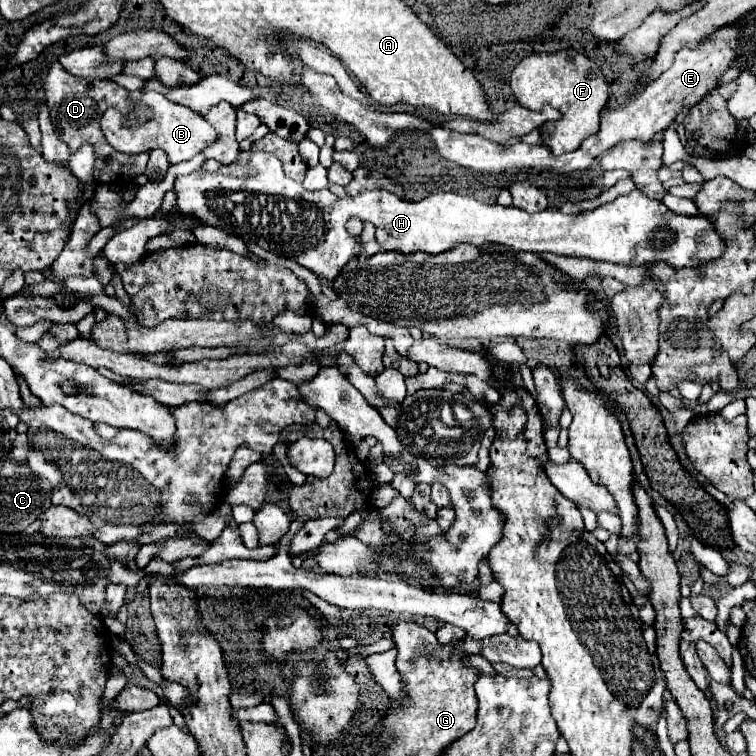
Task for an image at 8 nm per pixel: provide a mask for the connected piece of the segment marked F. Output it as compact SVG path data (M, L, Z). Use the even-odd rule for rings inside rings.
M577 51L539 53L529 55L517 63L511 73L511 91L519 105L529 111L543 111L545 105L561 111L561 119L547 121L539 127L541 143L549 147L553 155L563 155L579 149L585 137L599 131L599 113L609 99L609 89L601 69Z

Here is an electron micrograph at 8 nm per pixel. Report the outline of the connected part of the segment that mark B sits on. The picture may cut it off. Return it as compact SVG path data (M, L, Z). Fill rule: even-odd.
M143 91L141 99L135 101L135 107L131 113L121 113L115 107L109 107L101 119L101 129L107 141L121 153L141 153L141 151L151 151L159 147L167 153L169 163L189 161L191 157L201 153L207 145L211 145L217 139L215 129L201 115L165 99L157 91ZM139 105L145 105L149 109L149 119L145 119L143 123L137 123L137 117L135 117L135 111L139 109Z

